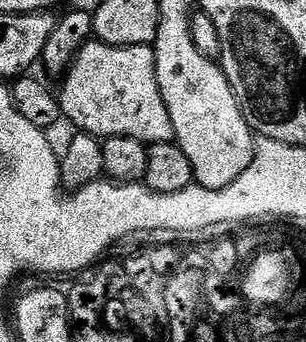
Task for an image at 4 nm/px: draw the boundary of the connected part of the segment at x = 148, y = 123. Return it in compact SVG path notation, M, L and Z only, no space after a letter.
M98 40L86 42L62 82L63 91L60 89L57 94L59 107L63 109L63 118L71 121L76 131L100 140L129 136L148 144L175 142L173 120L169 120L169 108L165 108L165 100L157 84L157 60L151 46L106 46Z

